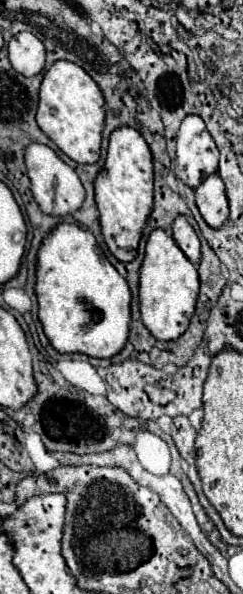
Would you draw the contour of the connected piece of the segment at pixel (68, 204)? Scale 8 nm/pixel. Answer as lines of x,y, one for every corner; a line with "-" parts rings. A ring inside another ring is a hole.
31,143
25,151
25,165
29,171
29,179
31,179
31,193
43,213
63,217
63,215
77,211
83,205
85,189
83,189
75,169
71,169
63,159
59,159
51,147
41,145
41,143

